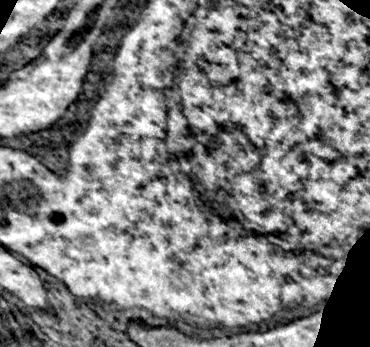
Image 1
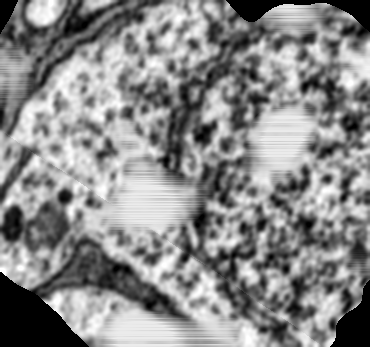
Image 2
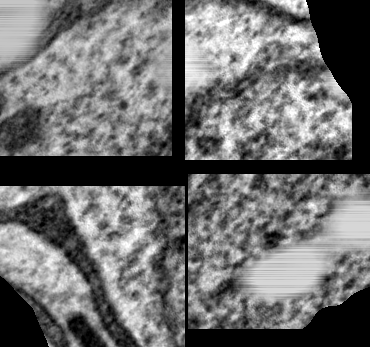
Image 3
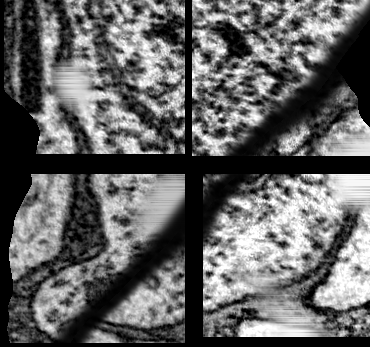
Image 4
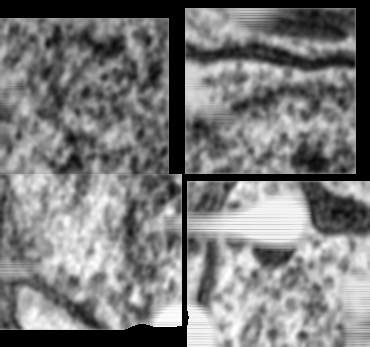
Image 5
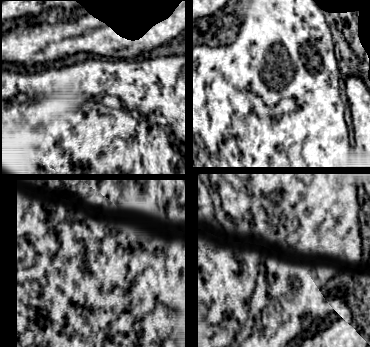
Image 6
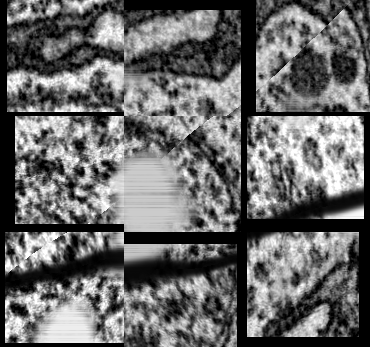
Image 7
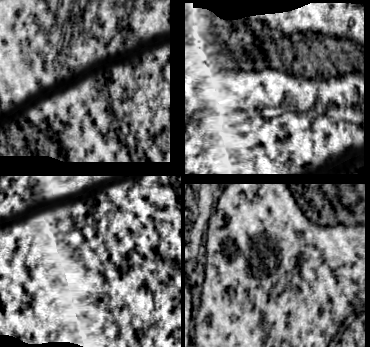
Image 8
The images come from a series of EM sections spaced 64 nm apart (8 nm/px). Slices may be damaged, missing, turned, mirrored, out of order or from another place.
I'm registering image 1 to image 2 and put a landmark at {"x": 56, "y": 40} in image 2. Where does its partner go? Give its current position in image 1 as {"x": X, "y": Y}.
{"x": 136, "y": 339}

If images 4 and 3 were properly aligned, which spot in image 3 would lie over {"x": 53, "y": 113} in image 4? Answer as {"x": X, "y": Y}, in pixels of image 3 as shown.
{"x": 88, "y": 309}

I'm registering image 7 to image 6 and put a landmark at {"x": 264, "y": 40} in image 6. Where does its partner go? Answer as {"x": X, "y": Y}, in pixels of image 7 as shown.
{"x": 273, "y": 61}

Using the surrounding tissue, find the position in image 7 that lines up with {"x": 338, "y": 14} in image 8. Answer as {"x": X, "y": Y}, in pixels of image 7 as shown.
{"x": 27, "y": 8}

